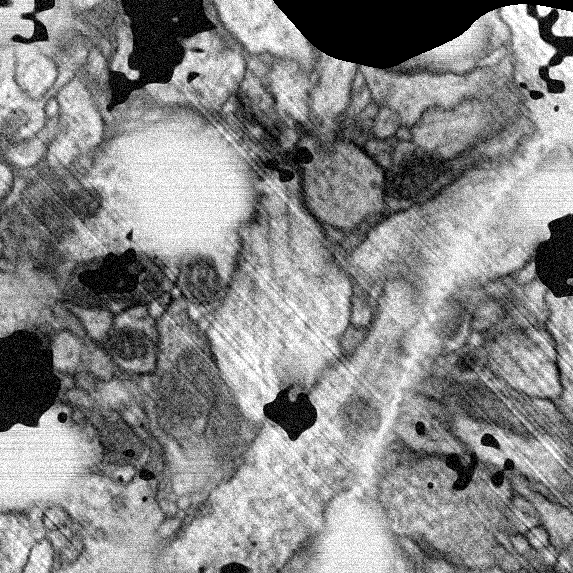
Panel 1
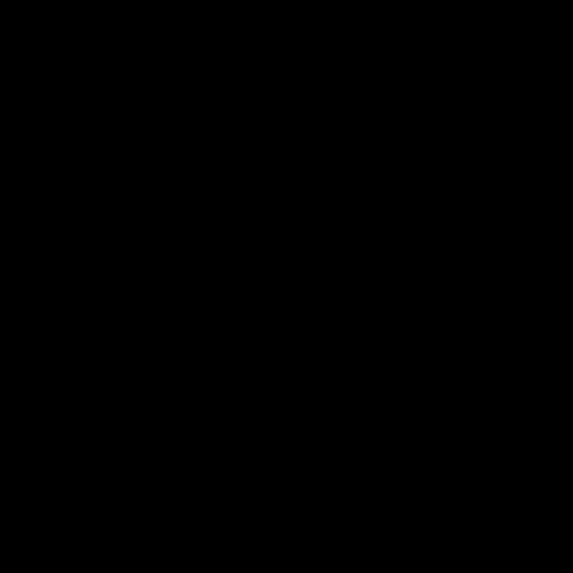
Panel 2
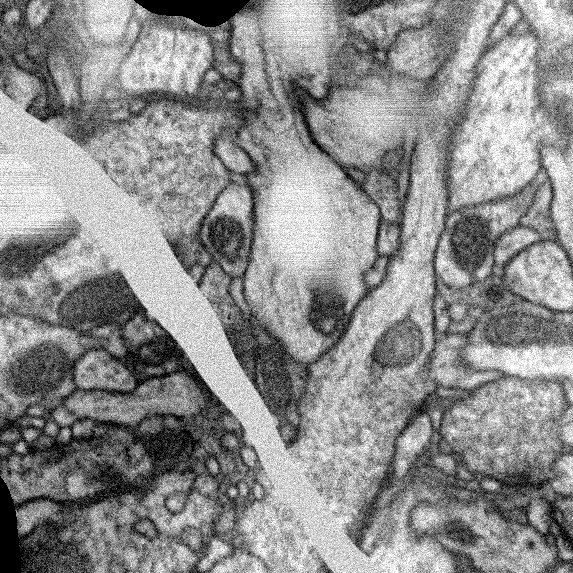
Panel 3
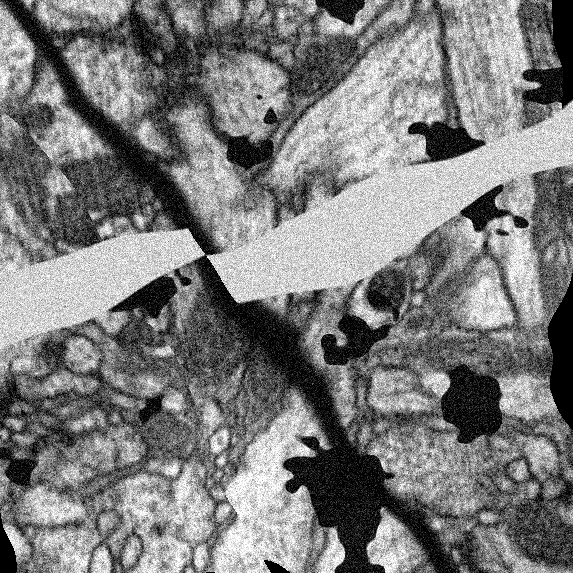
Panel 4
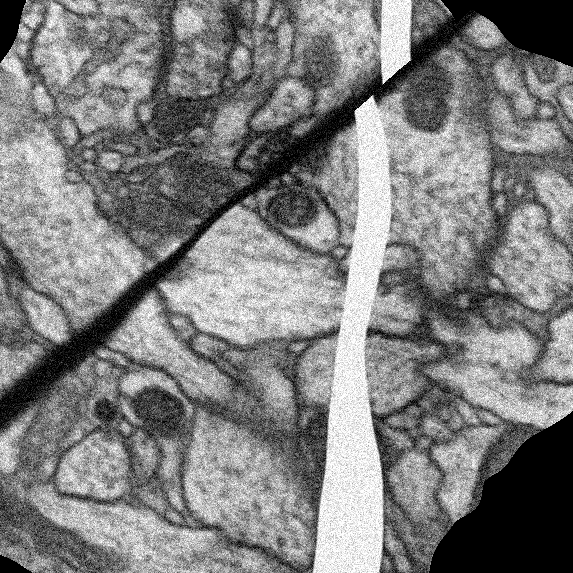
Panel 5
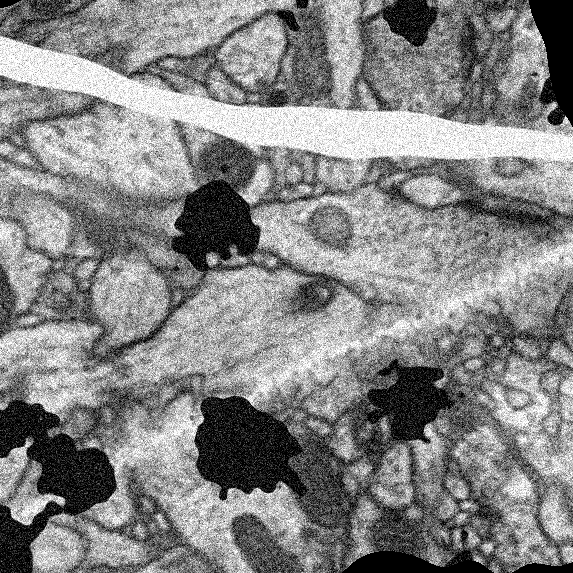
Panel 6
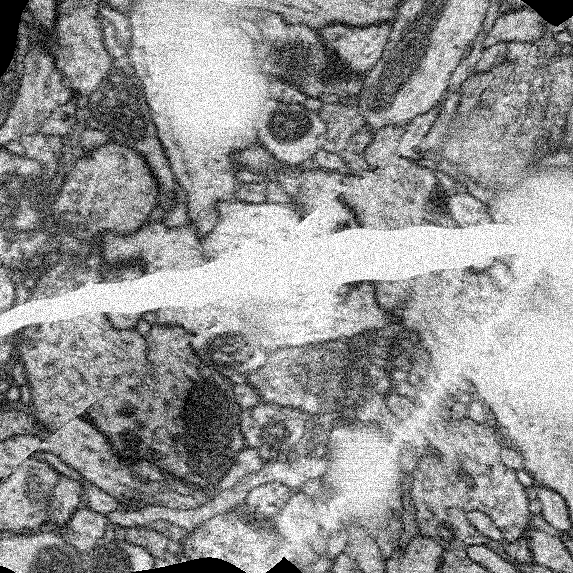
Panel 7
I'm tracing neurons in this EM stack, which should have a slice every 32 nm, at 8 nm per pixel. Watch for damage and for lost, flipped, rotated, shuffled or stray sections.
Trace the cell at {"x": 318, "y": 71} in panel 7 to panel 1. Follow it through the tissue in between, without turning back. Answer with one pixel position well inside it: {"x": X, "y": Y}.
{"x": 528, "y": 308}

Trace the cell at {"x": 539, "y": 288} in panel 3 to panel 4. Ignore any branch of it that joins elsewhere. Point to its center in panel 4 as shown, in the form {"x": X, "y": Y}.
{"x": 478, "y": 298}

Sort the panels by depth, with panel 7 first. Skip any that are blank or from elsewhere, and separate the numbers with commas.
7, 4, 1, 5, 6, 3

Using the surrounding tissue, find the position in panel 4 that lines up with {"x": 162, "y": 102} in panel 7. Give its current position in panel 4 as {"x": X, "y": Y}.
{"x": 339, "y": 97}

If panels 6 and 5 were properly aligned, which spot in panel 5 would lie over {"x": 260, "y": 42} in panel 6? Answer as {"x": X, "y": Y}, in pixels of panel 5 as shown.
{"x": 85, "y": 473}

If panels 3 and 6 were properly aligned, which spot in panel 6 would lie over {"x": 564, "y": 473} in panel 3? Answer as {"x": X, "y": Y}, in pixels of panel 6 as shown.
{"x": 454, "y": 3}

